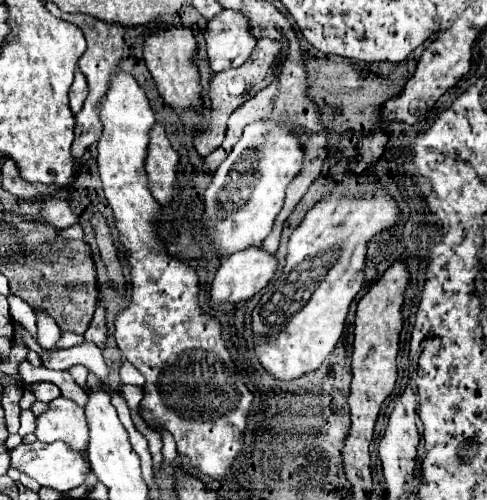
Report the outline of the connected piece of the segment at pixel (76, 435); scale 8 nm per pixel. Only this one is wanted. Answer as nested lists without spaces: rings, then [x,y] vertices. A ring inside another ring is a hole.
[[[58,396],[48,402],[48,410],[36,418],[36,438],[40,442],[64,440],[76,452],[84,452],[88,446],[88,424],[84,420],[84,408],[74,400]]]

